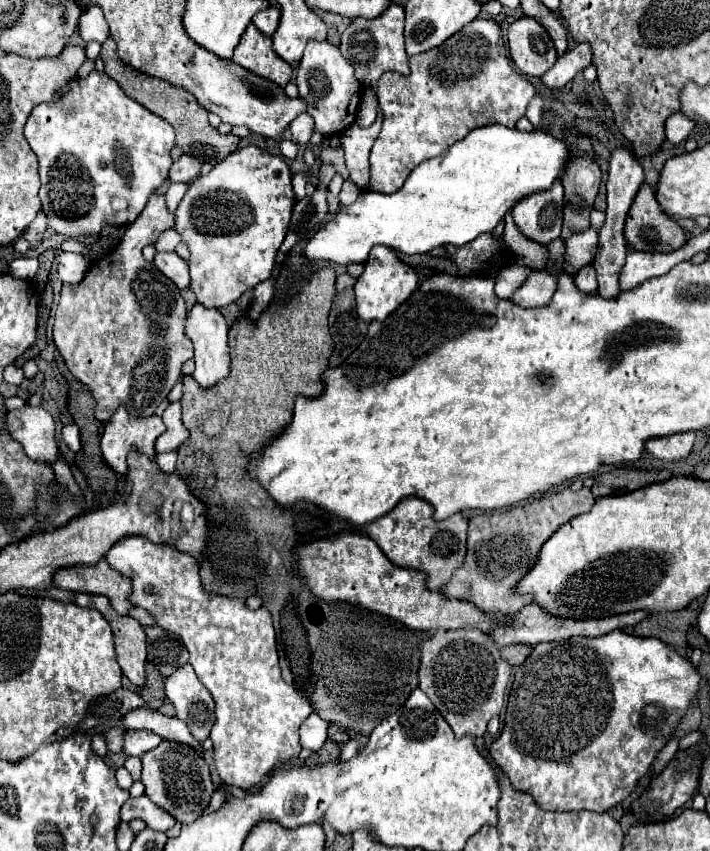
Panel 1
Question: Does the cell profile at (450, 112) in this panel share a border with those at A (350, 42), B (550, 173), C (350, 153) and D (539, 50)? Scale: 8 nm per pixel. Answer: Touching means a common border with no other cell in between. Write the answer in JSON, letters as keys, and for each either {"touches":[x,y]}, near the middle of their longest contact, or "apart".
{"A":{"touches":[397,72]},"B":{"touches":[438,155]},"C":{"touches":[368,159]},"D":{"touches":[512,64]}}

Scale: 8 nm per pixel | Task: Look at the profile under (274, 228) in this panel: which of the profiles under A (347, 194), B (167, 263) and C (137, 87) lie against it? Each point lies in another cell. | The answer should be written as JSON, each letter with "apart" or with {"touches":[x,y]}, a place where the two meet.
{"A":"apart","B":{"touches":[188,273]},"C":{"touches":[225,156]}}

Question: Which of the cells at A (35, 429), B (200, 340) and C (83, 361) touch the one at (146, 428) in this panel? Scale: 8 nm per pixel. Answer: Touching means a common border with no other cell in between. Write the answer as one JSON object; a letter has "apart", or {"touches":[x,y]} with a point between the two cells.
{"A":"apart","B":"apart","C":{"touches":[129,414]}}

